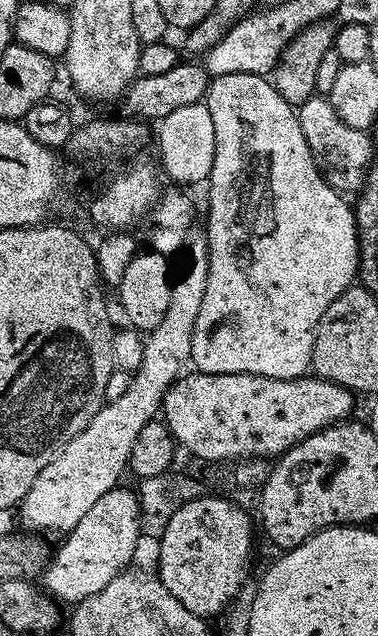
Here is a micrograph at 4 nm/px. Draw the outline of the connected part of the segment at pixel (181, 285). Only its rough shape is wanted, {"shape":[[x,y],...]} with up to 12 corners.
{"shape":[[191,233],[164,320],[117,400],[36,476],[27,531],[65,536],[123,481],[132,443],[191,365],[208,278]]}

